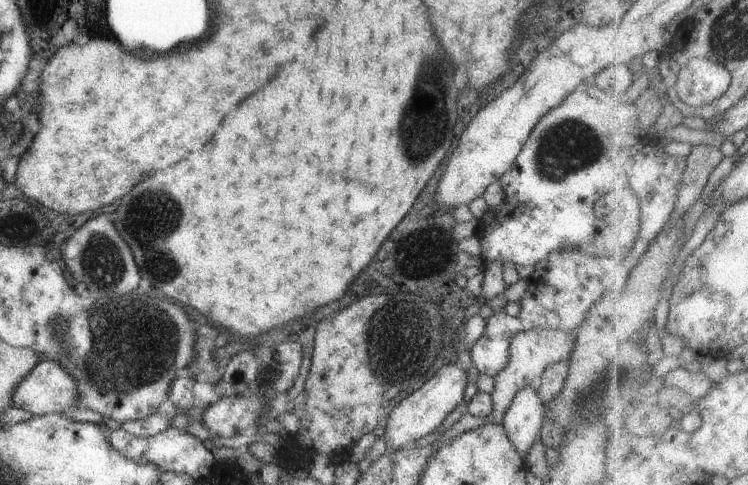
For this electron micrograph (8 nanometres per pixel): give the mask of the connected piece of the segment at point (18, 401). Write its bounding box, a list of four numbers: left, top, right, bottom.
[12,361,80,416]

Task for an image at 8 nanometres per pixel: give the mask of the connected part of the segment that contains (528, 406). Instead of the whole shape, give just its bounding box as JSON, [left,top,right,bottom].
[501,384,544,460]

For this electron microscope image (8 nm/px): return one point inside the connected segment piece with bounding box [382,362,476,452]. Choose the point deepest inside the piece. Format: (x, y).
(418, 415)

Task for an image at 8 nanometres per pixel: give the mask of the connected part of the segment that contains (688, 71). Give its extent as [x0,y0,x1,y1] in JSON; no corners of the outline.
[676,58,732,108]

